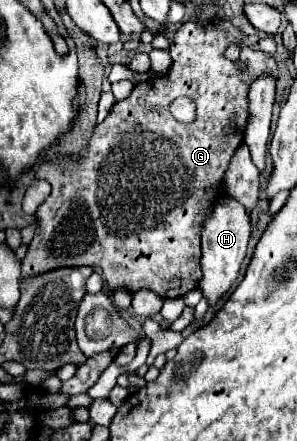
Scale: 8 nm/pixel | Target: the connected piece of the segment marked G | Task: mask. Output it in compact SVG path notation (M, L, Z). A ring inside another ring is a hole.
M215 17L213 23L199 23L199 21L187 21L179 27L179 31L175 33L173 41L171 41L171 49L169 49L171 57L173 57L173 65L169 67L169 71L157 79L149 79L149 81L143 81L143 83L137 83L133 93L115 103L115 107L111 107L107 119L103 123L99 123L95 129L93 129L93 135L91 139L87 141L85 149L81 151L81 159L75 163L73 157L67 157L63 155L59 161L43 161L35 173L37 179L45 179L51 183L53 191L51 195L47 197L47 201L37 209L37 217L39 217L39 229L31 241L31 247L29 247L29 253L27 257L23 259L23 277L27 275L35 275L39 271L51 271L51 267L81 267L81 265L97 265L103 269L103 279L111 291L119 289L119 287L125 287L127 291L139 291L139 289L151 289L155 291L159 297L167 299L167 297L183 297L185 293L189 293L191 289L197 289L199 285L199 279L201 279L201 269L199 269L199 259L201 259L201 229L203 225L207 223L209 215L213 213L213 205L225 195L225 189L223 189L223 175L227 171L227 165L233 157L233 153L237 151L237 147L243 143L243 135L245 135L245 127L247 127L247 119L249 119L249 101L247 101L247 91L249 91L249 85L263 73L269 73L273 79L277 79L277 63L275 63L275 57L269 55L269 53L263 53L263 51L257 51L249 45L243 43L243 31L239 27L235 27L231 21L225 21L221 17ZM229 45L237 45L241 49L241 59L249 63L249 69L241 71L237 69L237 65L225 57L225 51ZM181 95L187 95L195 101L197 105L197 119L191 123L191 125L183 125L183 123L177 123L173 119L173 115L169 113L169 105L173 99L181 97Z

